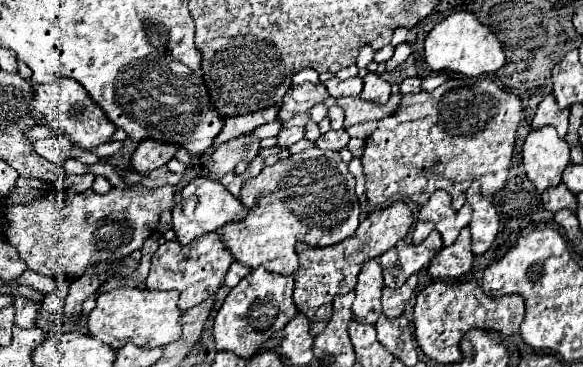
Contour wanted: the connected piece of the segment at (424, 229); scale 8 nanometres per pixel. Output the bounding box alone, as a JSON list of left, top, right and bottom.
[412,189,472,245]

